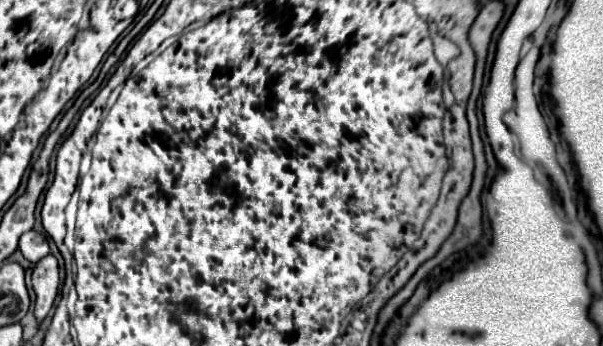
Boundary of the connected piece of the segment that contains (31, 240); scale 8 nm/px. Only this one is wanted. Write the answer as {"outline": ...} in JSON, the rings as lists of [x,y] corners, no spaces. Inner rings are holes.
{"outline":[[[39,231],[23,233],[19,239],[19,249],[21,249],[23,257],[29,259],[31,263],[37,263],[45,255],[49,255],[49,243],[47,243],[45,235]]]}

